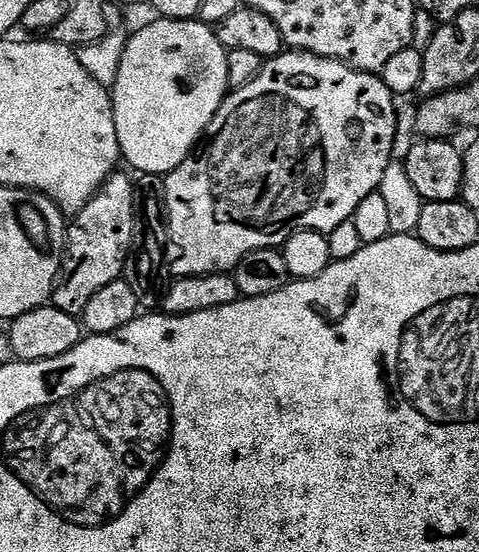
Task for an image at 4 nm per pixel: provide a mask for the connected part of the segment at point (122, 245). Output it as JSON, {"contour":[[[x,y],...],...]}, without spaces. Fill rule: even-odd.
{"contour":[[[115,172],[84,204],[79,214],[73,215],[66,232],[66,254],[62,260],[62,272],[54,288],[52,304],[60,312],[80,316],[88,308],[88,300],[107,284],[123,277],[126,260],[134,245],[134,208],[136,182],[129,173]]]}

